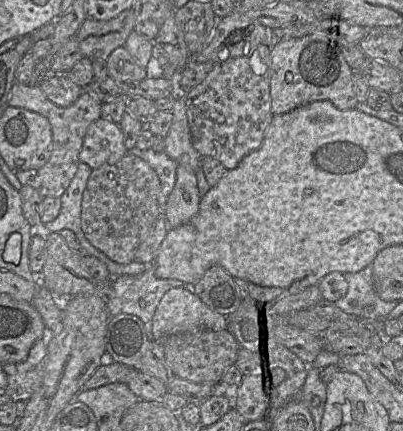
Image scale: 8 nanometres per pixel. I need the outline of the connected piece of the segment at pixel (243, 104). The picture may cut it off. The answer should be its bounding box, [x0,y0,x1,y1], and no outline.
[185,44,272,170]

